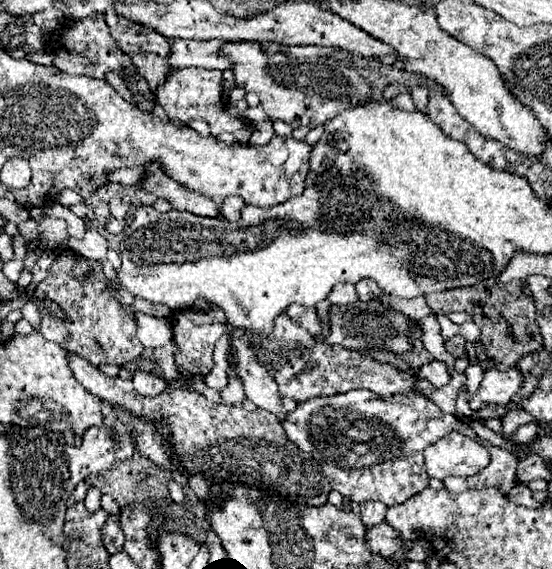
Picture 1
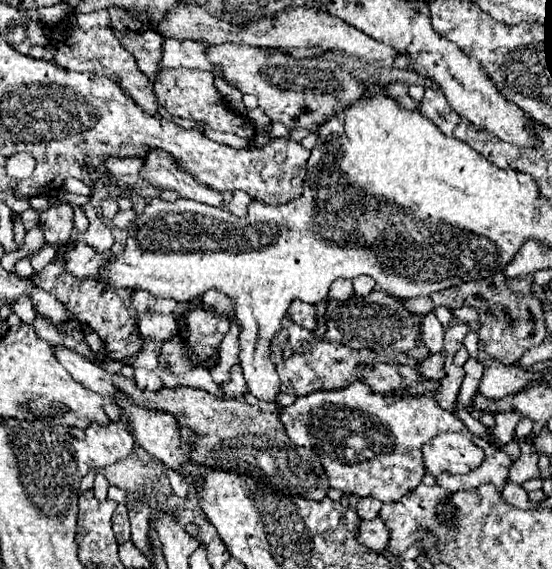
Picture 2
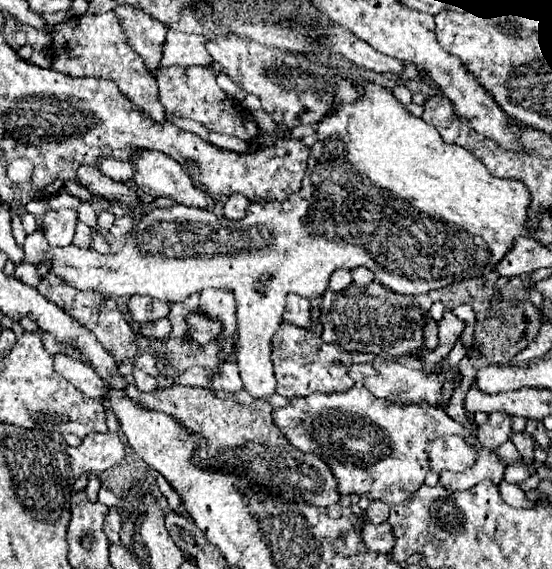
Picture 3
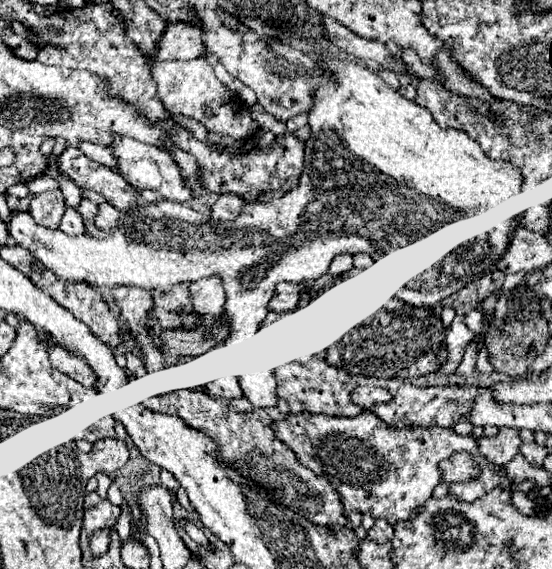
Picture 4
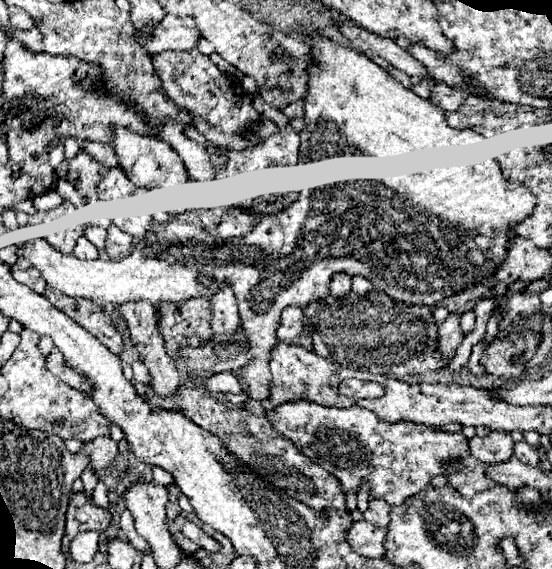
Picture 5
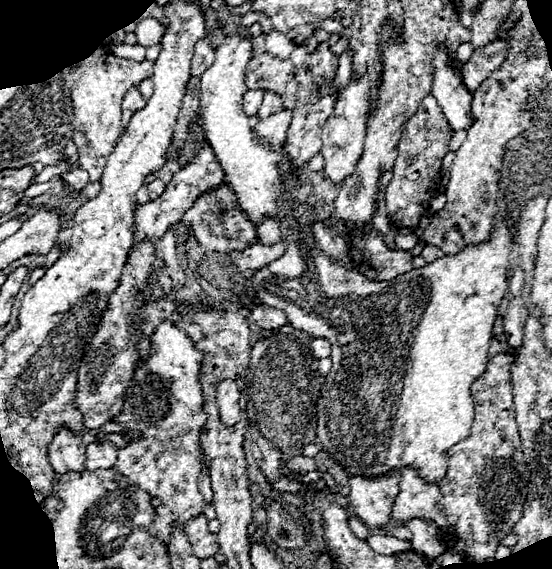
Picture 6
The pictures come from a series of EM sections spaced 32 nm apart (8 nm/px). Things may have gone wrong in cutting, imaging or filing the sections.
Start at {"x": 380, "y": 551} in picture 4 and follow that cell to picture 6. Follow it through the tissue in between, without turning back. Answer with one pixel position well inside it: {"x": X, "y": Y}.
{"x": 66, "y": 454}

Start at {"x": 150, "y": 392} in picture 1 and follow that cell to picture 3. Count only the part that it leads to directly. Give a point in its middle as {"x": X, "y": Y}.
{"x": 145, "y": 384}

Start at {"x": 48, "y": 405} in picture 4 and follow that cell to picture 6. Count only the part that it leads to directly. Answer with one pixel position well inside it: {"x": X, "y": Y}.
{"x": 100, "y": 82}

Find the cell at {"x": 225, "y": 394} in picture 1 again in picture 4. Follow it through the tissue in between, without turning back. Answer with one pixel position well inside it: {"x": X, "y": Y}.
{"x": 226, "y": 386}

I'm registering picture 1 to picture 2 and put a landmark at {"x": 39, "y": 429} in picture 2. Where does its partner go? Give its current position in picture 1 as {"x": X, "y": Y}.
{"x": 37, "y": 434}

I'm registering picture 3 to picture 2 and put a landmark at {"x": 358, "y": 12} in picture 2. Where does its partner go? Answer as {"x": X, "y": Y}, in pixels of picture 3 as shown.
{"x": 360, "y": 21}

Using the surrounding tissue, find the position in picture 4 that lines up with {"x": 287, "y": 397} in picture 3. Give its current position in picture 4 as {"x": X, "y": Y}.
{"x": 290, "y": 414}

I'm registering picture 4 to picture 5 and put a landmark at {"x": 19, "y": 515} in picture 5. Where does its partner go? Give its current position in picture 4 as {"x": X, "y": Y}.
{"x": 40, "y": 509}

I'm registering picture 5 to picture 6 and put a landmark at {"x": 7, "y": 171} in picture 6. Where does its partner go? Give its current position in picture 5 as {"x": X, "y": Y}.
{"x": 69, "y": 514}

